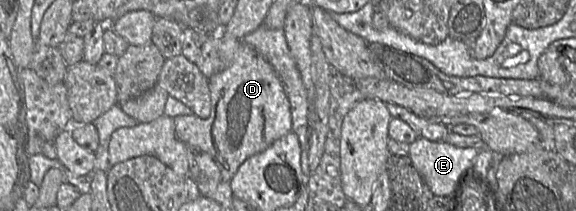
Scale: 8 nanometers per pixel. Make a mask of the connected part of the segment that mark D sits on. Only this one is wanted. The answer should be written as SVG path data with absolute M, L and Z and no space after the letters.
M223 27L219 32L219 54L227 63L227 68L208 78L211 96L210 116L202 119L193 114L182 115L173 117L173 120L176 137L186 146L208 153L220 170L221 180L230 182L247 158L265 151L291 131L292 116L283 84L271 64L242 40L224 34Z

